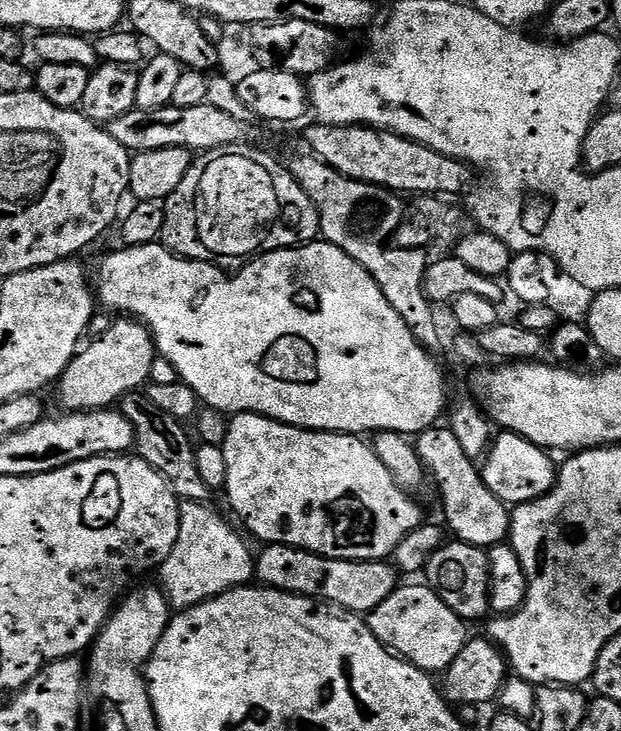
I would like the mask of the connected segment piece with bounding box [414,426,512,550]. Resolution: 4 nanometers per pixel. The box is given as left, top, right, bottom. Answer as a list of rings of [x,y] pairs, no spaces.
[[[433,426],[419,433],[415,437],[416,452],[420,455],[420,461],[424,463],[427,475],[436,479],[436,488],[440,491],[440,500],[444,503],[444,520],[447,531],[452,532],[457,541],[462,544],[473,544],[482,549],[489,549],[495,544],[503,544],[509,539],[512,527],[512,518],[509,505],[502,503],[496,495],[489,490],[484,481],[481,469],[466,454],[462,454],[462,445],[458,438],[447,426]]]

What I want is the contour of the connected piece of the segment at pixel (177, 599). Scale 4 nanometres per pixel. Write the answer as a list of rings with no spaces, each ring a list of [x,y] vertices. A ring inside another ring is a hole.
[[[204,502],[181,503],[178,542],[174,542],[170,558],[166,558],[166,562],[158,569],[162,591],[168,597],[169,605],[176,610],[193,608],[202,602],[213,600],[218,594],[229,592],[232,588],[243,588],[256,575],[254,552],[251,552],[247,542],[214,509],[207,508],[208,506]]]

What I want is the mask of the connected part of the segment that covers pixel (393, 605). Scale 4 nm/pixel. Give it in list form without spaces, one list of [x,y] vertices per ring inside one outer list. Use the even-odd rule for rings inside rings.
[[[427,583],[397,587],[373,612],[367,613],[368,629],[379,638],[384,647],[395,652],[415,668],[429,674],[440,674],[449,668],[463,650],[470,633],[460,619]]]

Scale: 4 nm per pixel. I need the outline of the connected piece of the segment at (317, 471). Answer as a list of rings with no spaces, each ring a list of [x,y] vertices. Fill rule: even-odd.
[[[237,412],[227,421],[227,432],[223,442],[226,454],[226,482],[223,491],[228,492],[228,504],[240,515],[240,520],[257,536],[264,540],[265,545],[288,544],[291,548],[301,548],[326,558],[335,560],[384,560],[395,553],[396,547],[422,522],[420,508],[411,500],[409,493],[396,484],[395,478],[382,466],[382,458],[372,449],[371,443],[363,444],[361,437],[356,434],[342,432],[309,432],[306,428],[295,428],[268,416],[259,416],[253,412]]]

